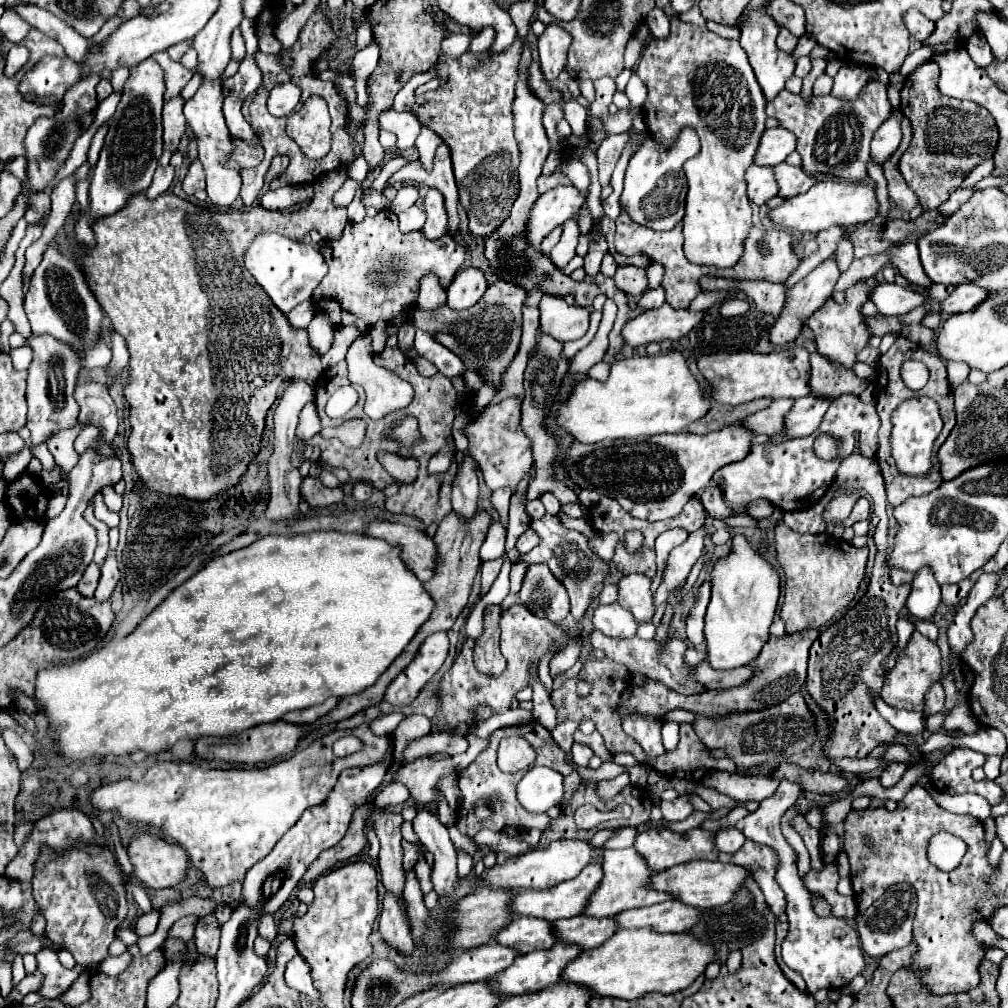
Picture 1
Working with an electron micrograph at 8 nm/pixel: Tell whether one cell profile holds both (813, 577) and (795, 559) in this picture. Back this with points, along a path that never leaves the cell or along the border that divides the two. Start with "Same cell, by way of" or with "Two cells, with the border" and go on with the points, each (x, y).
Same cell, by way of (810, 568)

